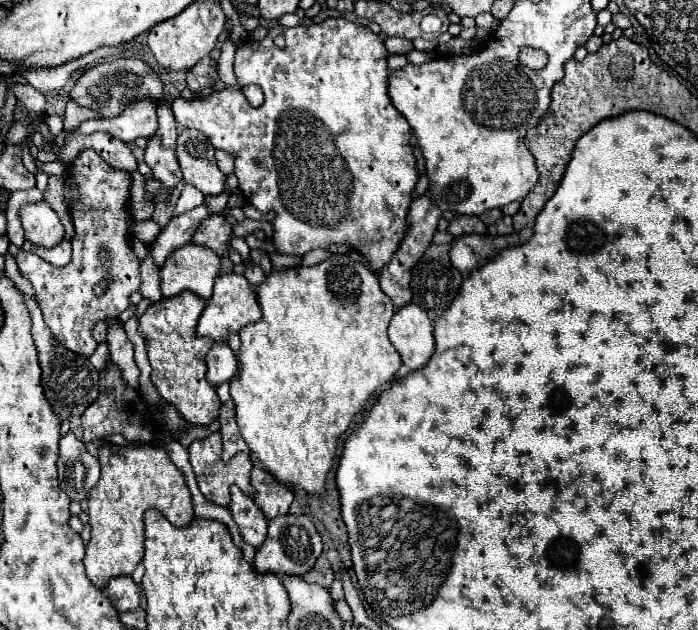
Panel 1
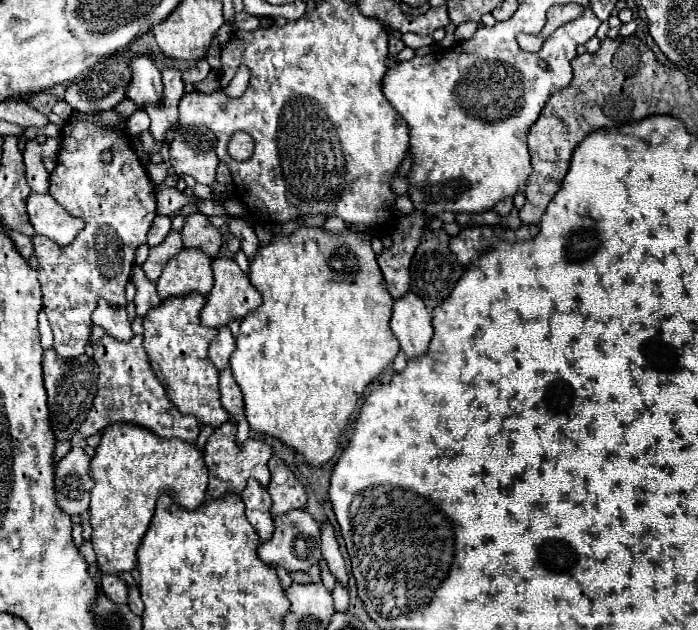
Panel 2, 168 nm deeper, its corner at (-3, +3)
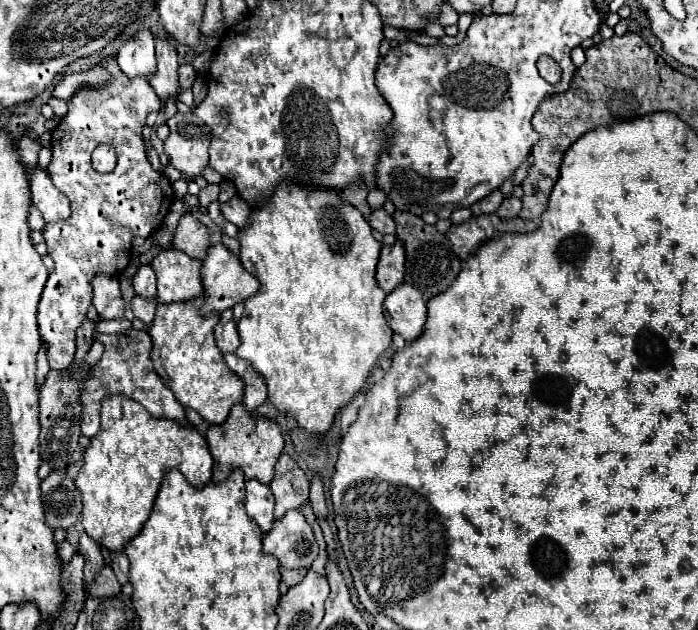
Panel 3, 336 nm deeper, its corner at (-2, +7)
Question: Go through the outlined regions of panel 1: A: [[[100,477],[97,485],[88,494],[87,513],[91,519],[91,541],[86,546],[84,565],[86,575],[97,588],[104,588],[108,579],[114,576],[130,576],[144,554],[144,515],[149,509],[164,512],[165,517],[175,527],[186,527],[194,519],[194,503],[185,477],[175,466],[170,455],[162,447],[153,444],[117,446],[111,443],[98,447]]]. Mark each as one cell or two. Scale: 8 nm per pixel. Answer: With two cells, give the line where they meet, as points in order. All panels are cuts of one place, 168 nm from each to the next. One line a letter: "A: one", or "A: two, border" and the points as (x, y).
A: one

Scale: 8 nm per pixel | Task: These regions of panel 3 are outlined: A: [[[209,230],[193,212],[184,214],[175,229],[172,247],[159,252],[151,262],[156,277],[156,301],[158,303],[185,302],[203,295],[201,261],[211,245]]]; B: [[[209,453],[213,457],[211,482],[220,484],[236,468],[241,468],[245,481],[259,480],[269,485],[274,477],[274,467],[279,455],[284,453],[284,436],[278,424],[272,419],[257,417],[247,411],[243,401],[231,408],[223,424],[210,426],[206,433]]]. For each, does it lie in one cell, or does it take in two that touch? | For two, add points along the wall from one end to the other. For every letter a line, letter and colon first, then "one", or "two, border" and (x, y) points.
A: two, border (171, 247), (186, 254), (200, 261)
B: one

